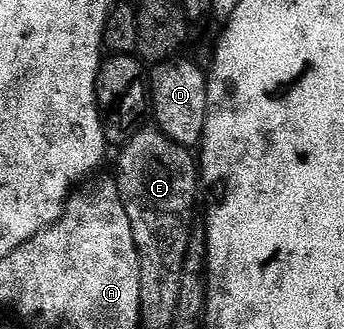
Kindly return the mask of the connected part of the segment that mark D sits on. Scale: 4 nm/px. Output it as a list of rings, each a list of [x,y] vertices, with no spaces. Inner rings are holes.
[[[164,61],[149,75],[149,111],[155,114],[154,126],[174,143],[195,149],[202,144],[207,120],[207,75],[195,63]]]

